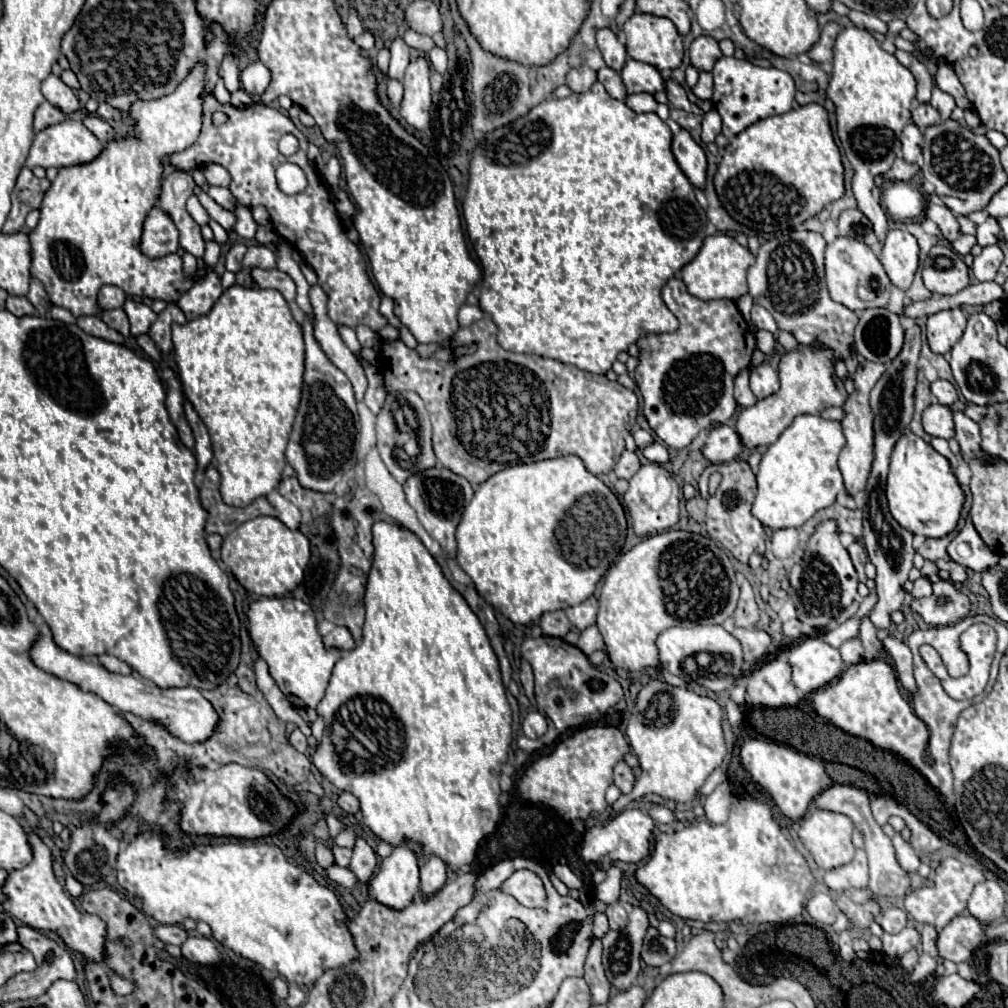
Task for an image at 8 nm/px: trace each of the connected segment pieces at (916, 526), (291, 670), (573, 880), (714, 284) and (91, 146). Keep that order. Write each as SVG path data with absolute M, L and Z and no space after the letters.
M912 432L902 436L894 448L886 498L894 520L912 534L922 534L926 538L944 538L950 534L956 528L964 506L964 492L950 468L950 462Z
M292 596L254 600L248 610L250 636L258 654L268 662L270 674L282 694L296 708L316 708L324 696L334 664L344 656L340 648L326 648L316 628L312 608Z
M554 864L554 874L568 886L568 888L576 888L582 886L582 880L566 866L566 864Z
M714 234L708 236L698 252L698 256L682 268L682 280L686 282L686 288L690 294L702 300L716 300L716 298L730 298L736 300L748 292L746 282L746 270L754 264L754 254L750 248L738 244L728 234Z
M64 120L60 124L48 126L46 130L38 132L34 136L34 144L30 148L30 156L26 160L28 168L34 166L42 166L42 168L64 168L64 166L78 166L78 164L88 164L94 158L98 158L98 154L102 152L102 142L80 122L80 120Z

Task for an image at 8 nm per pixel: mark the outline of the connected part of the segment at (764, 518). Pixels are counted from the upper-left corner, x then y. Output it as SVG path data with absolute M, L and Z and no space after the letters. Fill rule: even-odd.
M818 414L796 416L794 422L768 446L756 470L758 494L752 506L752 514L768 528L798 528L808 522L818 510L834 504L836 494L844 488L842 474L838 470L838 454L844 448L846 438L840 422L824 420Z

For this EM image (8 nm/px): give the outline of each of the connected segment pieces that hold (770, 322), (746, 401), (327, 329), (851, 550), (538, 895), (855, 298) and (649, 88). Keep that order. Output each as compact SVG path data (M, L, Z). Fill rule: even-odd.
M758 304L752 306L752 322L754 322L760 330L768 330L768 332L772 332L772 334L778 334L778 328L776 328L776 322L774 322L772 314L770 314L766 308L758 306Z
M742 370L736 380L734 380L734 400L746 408L746 406L752 406L756 404L756 396L752 394L750 386L748 386L748 370Z
M318 284L310 288L310 302L314 306L314 336L320 348L330 358L330 362L348 376L348 380L352 382L356 400L362 400L368 386L364 368L358 364L356 356L344 344L342 336L338 334L338 326L328 318L326 292Z
M852 542L852 544L848 546L848 554L850 554L850 558L852 558L852 564L854 564L858 576L860 576L860 582L866 582L866 574L864 574L864 564L868 562L866 548L864 548L862 544L858 544L858 542Z
M526 868L516 870L508 880L504 880L500 890L514 896L524 906L544 906L546 904L546 890L544 890L540 876Z
M840 236L826 246L826 284L830 298L854 312L866 308L886 308L890 298L890 278L884 266L870 246L854 238Z
M634 58L626 60L626 66L622 68L620 76L622 76L630 94L636 94L636 92L656 94L656 92L666 90L666 82L664 82L660 70L650 64L638 62Z

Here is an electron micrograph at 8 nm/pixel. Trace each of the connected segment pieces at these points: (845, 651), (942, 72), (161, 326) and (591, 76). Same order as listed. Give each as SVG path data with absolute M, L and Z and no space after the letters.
M858 637L850 638L848 642L844 642L840 646L840 652L842 652L842 658L844 658L844 664L846 666L852 666L862 660L862 643Z
M942 64L942 66L938 68L936 86L938 86L940 90L952 94L952 96L956 98L956 106L960 106L962 110L966 110L966 108L970 106L970 102L968 102L968 98L966 98L966 90L964 90L964 86L960 84L960 80L958 80L956 72L952 70L952 66Z
M168 304L156 318L156 322L150 326L148 336L152 338L152 342L156 344L158 350L162 352L170 352L172 350L172 324L186 324L186 316L182 314L182 310L176 304Z
M582 64L578 68L572 68L566 76L566 84L572 88L572 92L586 92L596 82L596 70Z

